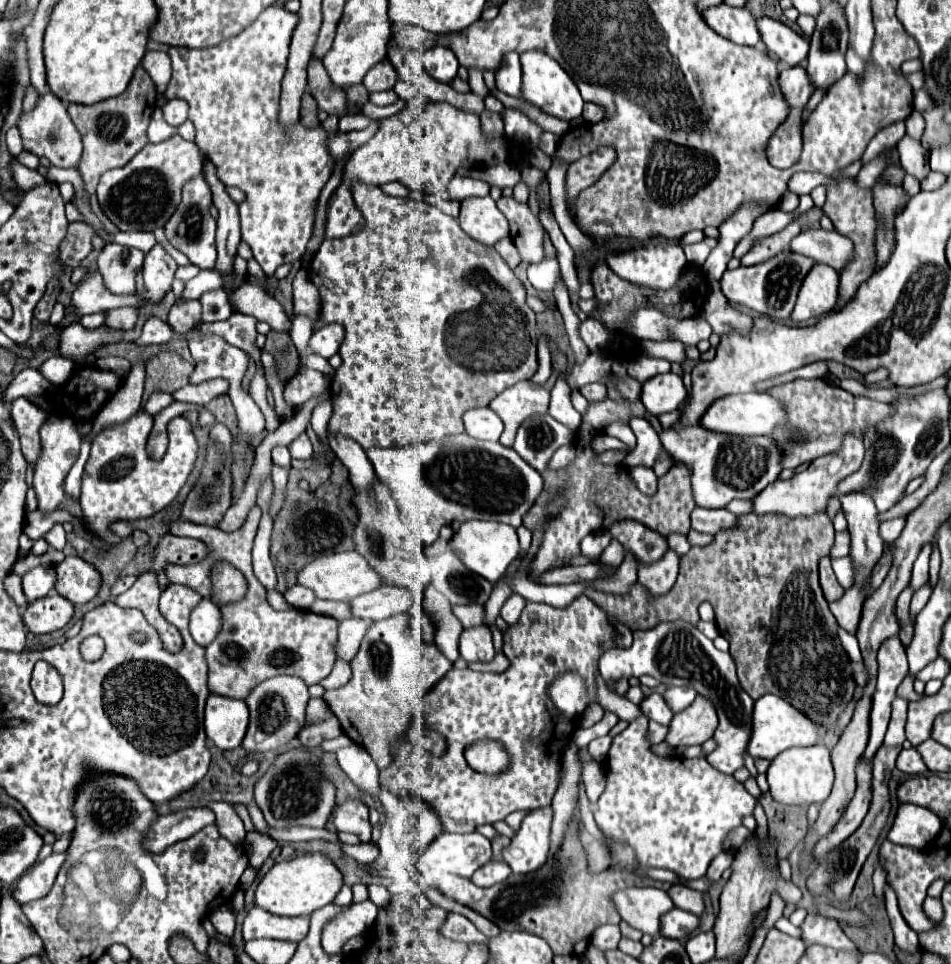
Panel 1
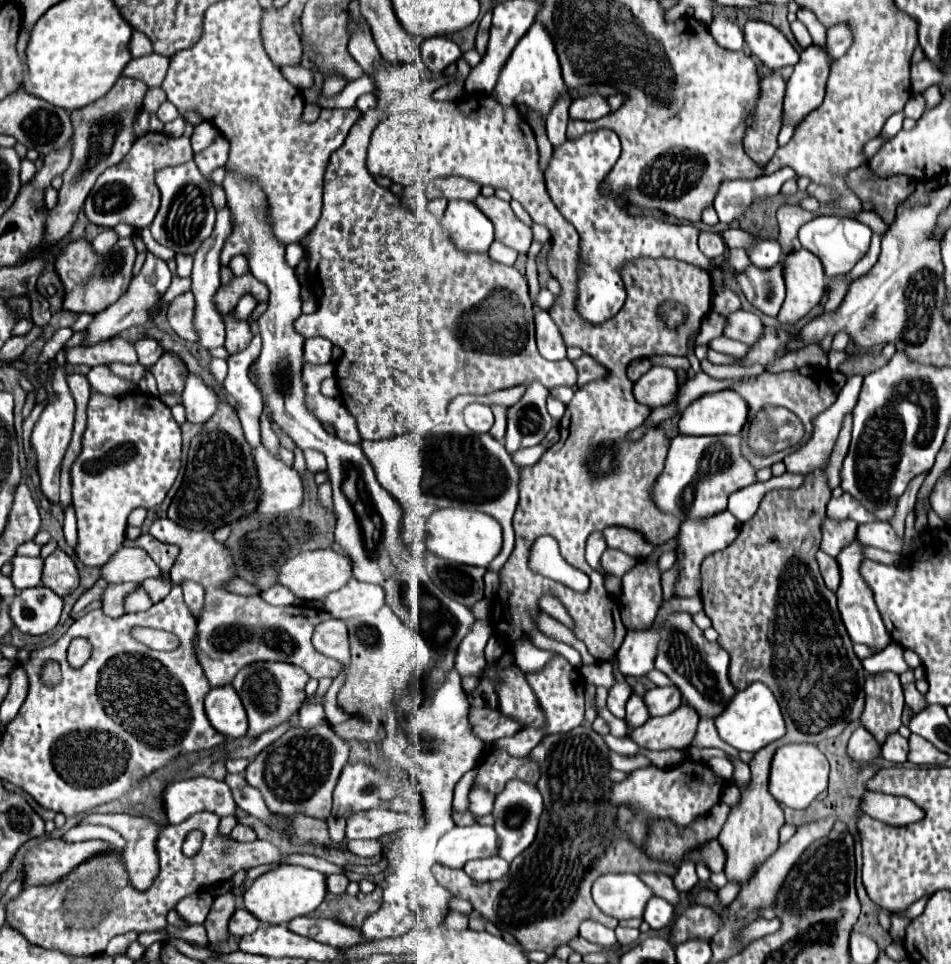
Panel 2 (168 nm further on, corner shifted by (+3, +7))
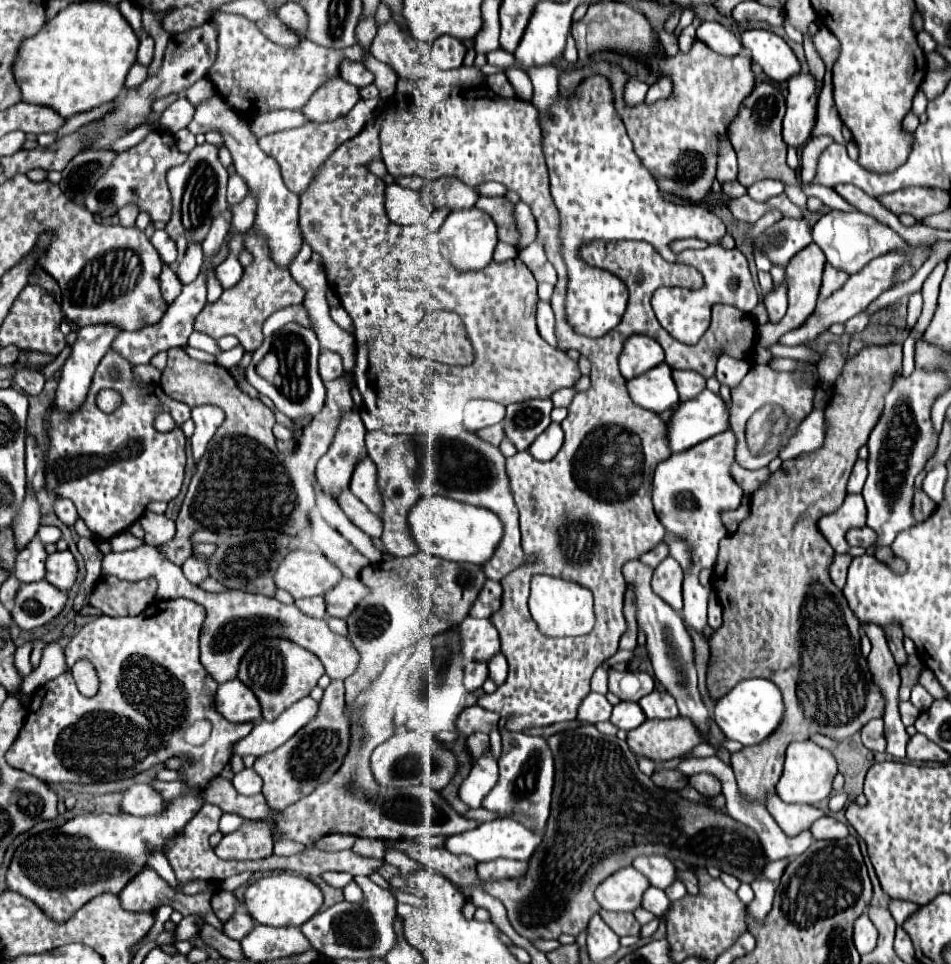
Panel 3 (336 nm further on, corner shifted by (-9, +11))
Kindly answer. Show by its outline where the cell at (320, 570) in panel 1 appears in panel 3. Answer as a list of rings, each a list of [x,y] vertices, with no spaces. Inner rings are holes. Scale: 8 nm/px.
[[[291,552],[275,572],[277,588],[287,590],[293,598],[319,596],[339,584],[343,572],[323,552]]]

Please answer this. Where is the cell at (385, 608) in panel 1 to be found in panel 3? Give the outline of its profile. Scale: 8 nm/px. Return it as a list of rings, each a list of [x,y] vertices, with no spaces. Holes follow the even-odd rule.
[[[343,578],[341,584],[325,594],[327,614],[335,618],[347,618],[369,592],[371,590],[359,578]]]

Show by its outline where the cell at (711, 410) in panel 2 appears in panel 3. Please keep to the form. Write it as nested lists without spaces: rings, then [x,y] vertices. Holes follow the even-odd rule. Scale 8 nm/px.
[[[703,390],[697,398],[679,404],[667,428],[671,450],[687,450],[729,428],[727,402],[719,394]]]

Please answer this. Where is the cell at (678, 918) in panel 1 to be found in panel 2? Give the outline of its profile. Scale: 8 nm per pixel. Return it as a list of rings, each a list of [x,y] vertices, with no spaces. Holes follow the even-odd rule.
[[[653,896],[653,898],[649,900],[649,904],[645,906],[643,920],[645,920],[653,930],[661,930],[661,928],[665,928],[665,926],[669,926],[669,924],[673,922],[673,906],[671,906],[667,900]]]

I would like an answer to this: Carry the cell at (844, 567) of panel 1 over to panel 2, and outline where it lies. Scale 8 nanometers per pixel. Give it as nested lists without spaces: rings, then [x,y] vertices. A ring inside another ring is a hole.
[[[825,516],[821,550],[829,556],[837,556],[841,552],[841,548],[847,548],[855,540],[855,532],[857,532],[855,520],[833,520],[833,518]]]

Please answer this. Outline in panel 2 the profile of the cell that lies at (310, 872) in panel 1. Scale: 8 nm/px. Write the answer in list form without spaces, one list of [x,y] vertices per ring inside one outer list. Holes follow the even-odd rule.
[[[277,866],[275,870],[269,870],[263,876],[259,876],[251,884],[251,888],[245,890],[243,904],[245,910],[249,910],[257,920],[277,926],[277,924],[287,924],[297,916],[313,912],[323,902],[325,892],[327,886],[325,886],[325,876],[321,872],[303,866]]]

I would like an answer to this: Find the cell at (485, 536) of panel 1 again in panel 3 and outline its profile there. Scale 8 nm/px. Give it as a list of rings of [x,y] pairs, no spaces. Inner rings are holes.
[[[445,496],[423,498],[419,504],[415,504],[409,512],[409,528],[423,552],[445,560],[471,564],[485,564],[491,560],[503,536],[503,524],[495,512],[449,500]]]

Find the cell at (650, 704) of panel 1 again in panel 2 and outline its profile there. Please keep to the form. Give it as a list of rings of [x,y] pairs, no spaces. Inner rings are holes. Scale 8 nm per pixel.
[[[633,694],[631,698],[629,698],[629,702],[625,704],[625,718],[623,718],[623,722],[631,728],[637,728],[637,726],[641,726],[641,724],[645,724],[647,722],[647,718],[649,718],[649,712],[647,712],[647,706],[643,704],[643,698],[639,696],[639,694]]]

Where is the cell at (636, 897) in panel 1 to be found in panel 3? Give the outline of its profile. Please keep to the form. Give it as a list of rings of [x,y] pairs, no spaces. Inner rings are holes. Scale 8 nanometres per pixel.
[[[629,866],[603,880],[595,890],[595,898],[605,910],[635,912],[641,906],[641,898],[649,886],[649,880]]]

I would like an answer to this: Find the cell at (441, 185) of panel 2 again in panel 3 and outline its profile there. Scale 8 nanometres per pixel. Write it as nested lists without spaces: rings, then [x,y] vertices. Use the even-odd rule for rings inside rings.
[[[439,178],[435,182],[425,182],[421,190],[425,202],[433,202],[435,208],[447,206],[451,210],[475,206],[479,192],[473,186],[467,186],[459,178]]]

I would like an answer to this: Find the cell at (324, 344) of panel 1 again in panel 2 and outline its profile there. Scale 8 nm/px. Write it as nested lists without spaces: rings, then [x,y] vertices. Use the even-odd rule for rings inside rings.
[[[307,338],[305,340],[305,362],[327,364],[331,360],[333,344],[327,338]]]

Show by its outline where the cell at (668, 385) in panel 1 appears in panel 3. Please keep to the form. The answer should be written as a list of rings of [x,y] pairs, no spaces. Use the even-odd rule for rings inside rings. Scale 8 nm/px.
[[[661,362],[657,368],[633,380],[627,380],[627,388],[635,404],[647,410],[653,410],[657,414],[669,410],[671,406],[679,402],[679,394],[671,376],[671,368],[665,362]]]

